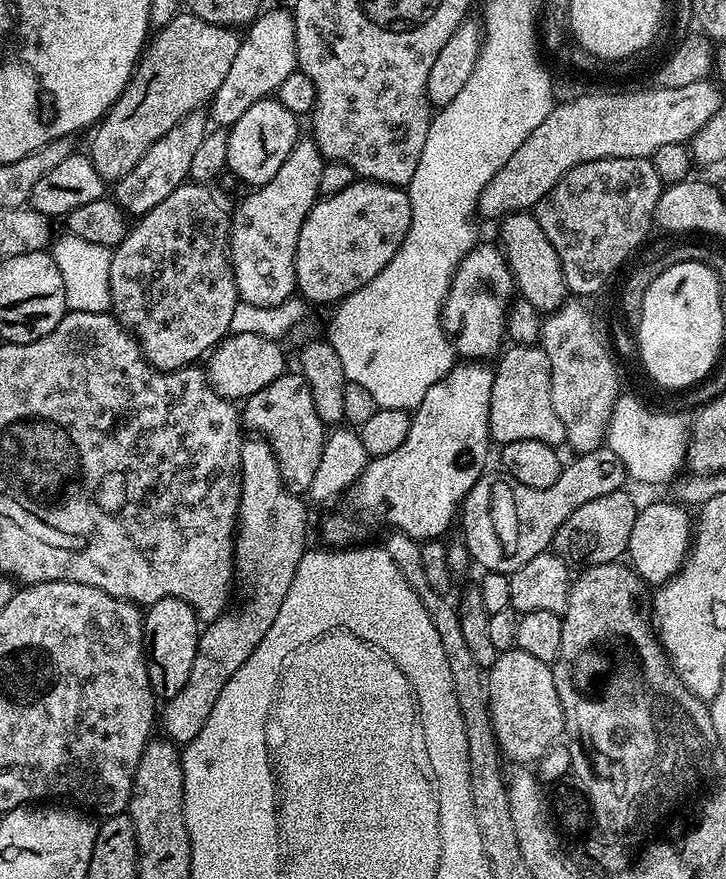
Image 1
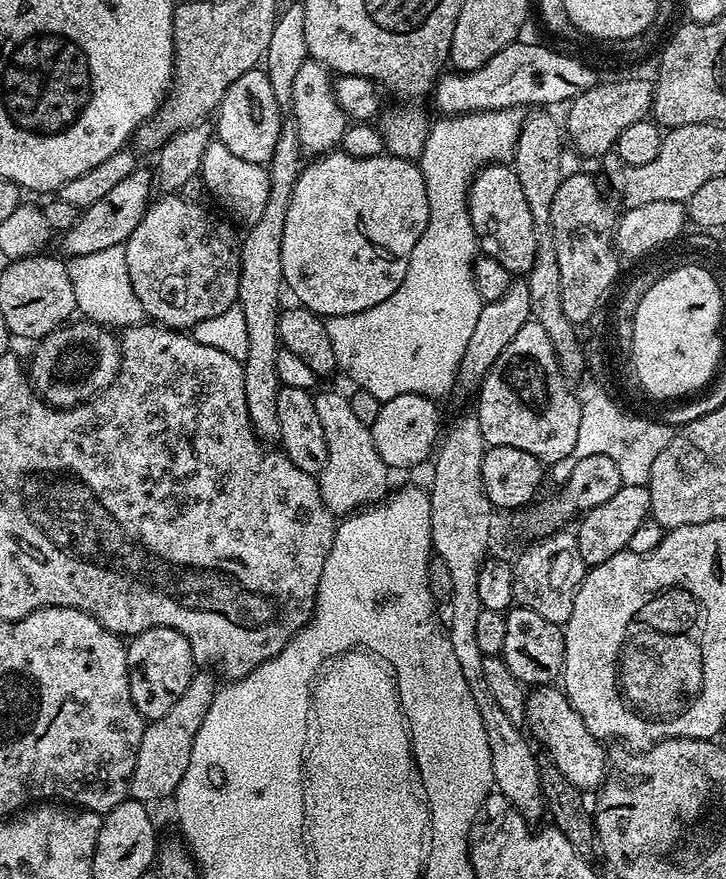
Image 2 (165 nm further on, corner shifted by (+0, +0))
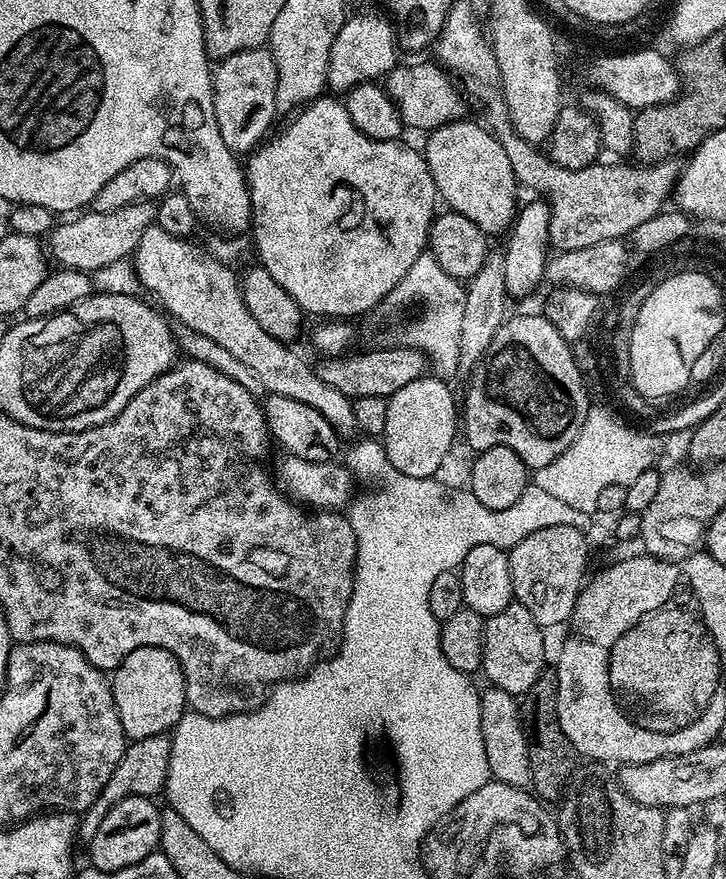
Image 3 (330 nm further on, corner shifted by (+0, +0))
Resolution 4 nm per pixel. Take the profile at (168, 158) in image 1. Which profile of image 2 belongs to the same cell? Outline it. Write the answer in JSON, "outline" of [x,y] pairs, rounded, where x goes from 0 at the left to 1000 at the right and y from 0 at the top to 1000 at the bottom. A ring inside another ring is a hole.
{"outline":[[[198,189],[189,190],[179,198],[179,203],[168,203],[163,212],[150,216],[142,225],[135,225],[123,237],[114,238],[105,247],[105,255],[96,257],[96,262],[87,265],[88,282],[95,292],[112,291],[113,289],[129,289],[134,284],[147,284],[152,280],[171,278],[190,262],[190,253],[201,243],[212,220],[212,200]]]}

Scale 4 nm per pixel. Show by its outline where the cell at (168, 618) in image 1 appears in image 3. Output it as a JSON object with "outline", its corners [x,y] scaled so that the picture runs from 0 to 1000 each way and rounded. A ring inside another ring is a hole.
{"outline":[[[201,735],[185,739],[153,766],[152,777],[157,803],[178,843],[236,834],[256,809],[259,777],[253,774],[245,749],[240,749],[240,744],[227,737]]]}

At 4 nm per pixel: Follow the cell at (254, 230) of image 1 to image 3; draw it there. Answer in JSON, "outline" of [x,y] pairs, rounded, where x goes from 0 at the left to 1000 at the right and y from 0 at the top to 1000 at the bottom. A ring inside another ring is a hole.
{"outline":[[[496,14],[492,18],[481,17],[475,22],[460,43],[460,52],[455,52],[450,99],[459,106],[477,107],[494,96],[522,92],[547,75],[548,36],[541,24],[533,17],[529,18]]]}

